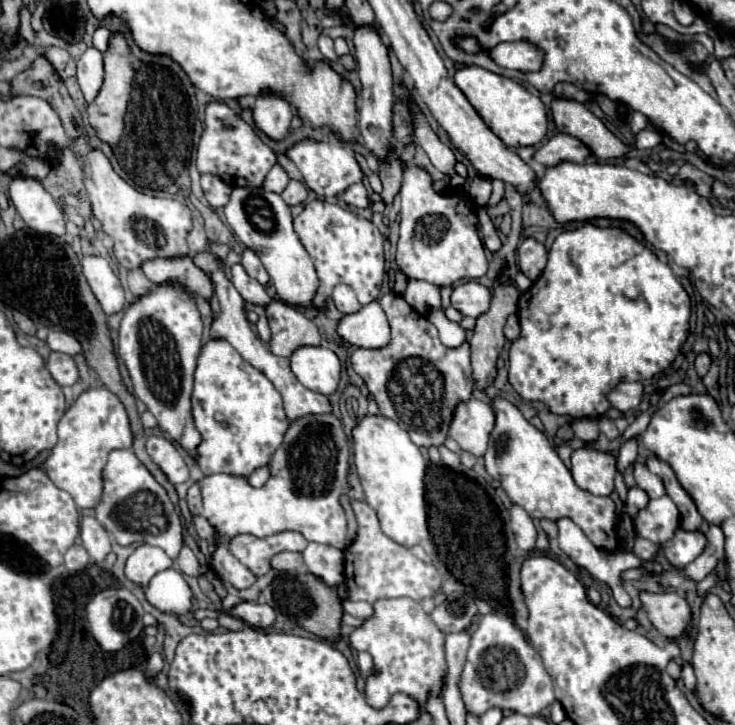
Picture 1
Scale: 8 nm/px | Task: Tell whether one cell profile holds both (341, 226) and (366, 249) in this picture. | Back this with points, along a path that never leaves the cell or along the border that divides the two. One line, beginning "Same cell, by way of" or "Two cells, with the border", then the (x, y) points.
Same cell, by way of (350, 238)

